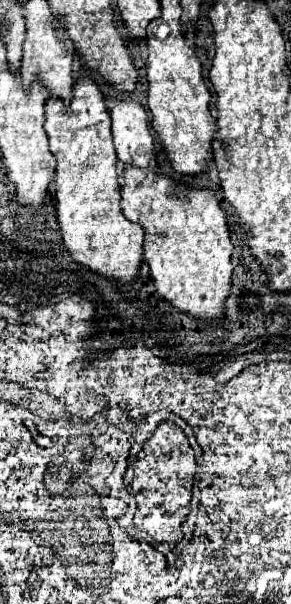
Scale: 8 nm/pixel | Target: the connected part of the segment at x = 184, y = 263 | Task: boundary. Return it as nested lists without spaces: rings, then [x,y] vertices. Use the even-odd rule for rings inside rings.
[[[125,169],[125,185],[121,189],[121,209],[129,221],[135,221],[145,231],[145,261],[149,263],[151,277],[155,281],[157,295],[171,303],[175,311],[189,313],[191,317],[213,323],[225,315],[225,301],[231,293],[231,253],[233,245],[229,239],[229,227],[225,211],[209,189],[189,189],[183,183],[175,183],[155,169],[143,173],[141,169]]]

